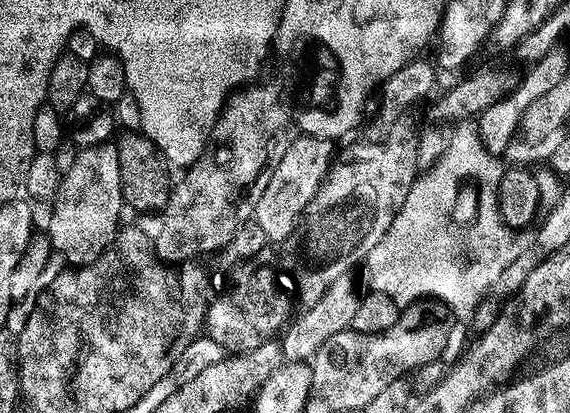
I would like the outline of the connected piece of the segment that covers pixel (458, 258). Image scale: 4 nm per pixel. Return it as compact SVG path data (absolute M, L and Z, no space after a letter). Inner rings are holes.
M462 121L452 128L448 136L449 144L439 157L437 163L420 174L407 193L407 201L399 209L399 213L391 221L383 241L375 245L367 260L369 267L369 287L372 290L391 297L398 305L416 304L418 301L442 299L459 318L472 320L476 307L480 305L489 290L499 280L499 275L515 259L519 250L518 237L504 220L501 219L497 203L497 187L503 174L498 160L490 155L481 143L478 124L473 121ZM466 181L472 181L479 188L478 217L469 226L461 226L455 222L451 213L456 197Z

